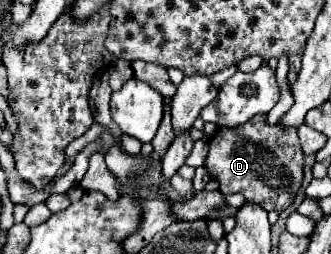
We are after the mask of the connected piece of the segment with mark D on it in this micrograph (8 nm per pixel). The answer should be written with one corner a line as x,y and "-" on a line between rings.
254,117
234,129
220,127
210,139
210,153
204,167
220,181
222,193
242,193
246,201
262,205
266,211
284,211
292,205
304,179
304,153
294,129
268,125
266,117

